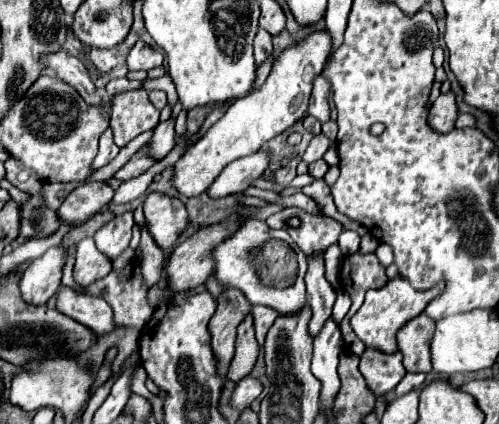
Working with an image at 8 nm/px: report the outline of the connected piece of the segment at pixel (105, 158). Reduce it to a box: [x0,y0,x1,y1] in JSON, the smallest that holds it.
[92,128,120,170]

